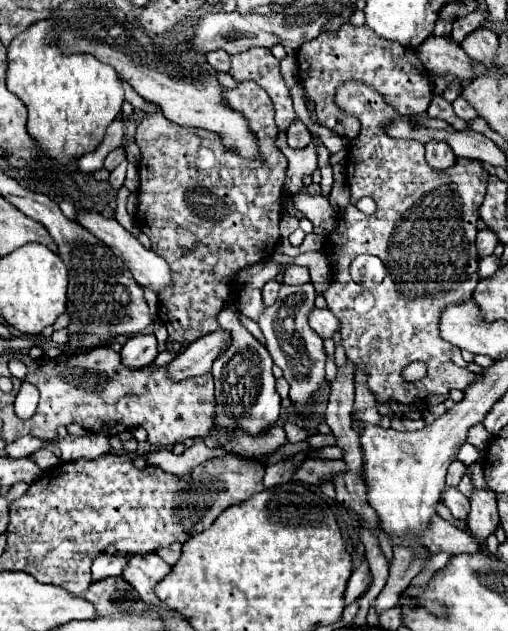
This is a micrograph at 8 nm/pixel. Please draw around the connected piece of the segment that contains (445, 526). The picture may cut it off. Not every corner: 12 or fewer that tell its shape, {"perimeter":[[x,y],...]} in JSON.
{"perimeter":[[432,518],[424,544],[430,554],[480,552],[470,532]]}

